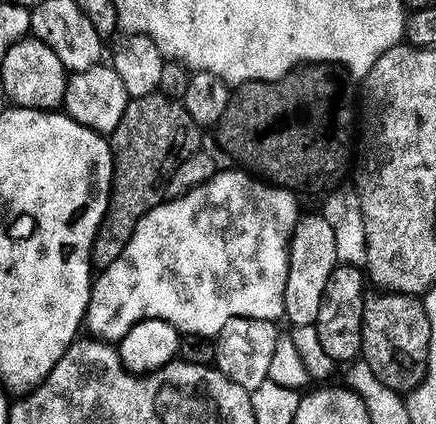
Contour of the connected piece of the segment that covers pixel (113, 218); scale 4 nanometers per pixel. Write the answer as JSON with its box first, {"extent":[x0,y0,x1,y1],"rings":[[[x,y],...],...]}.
{"extent":[94,94,202,269],"rings":[[[167,94],[143,96],[129,103],[118,130],[110,136],[112,151],[116,158],[116,179],[112,185],[108,219],[104,221],[104,227],[101,228],[100,235],[96,237],[94,260],[101,269],[111,266],[124,253],[124,247],[131,242],[140,219],[162,202],[163,196],[160,195],[169,187],[177,165],[201,151],[200,132],[202,132],[201,125],[196,123],[196,119],[188,113],[183,103],[177,102]]]}

